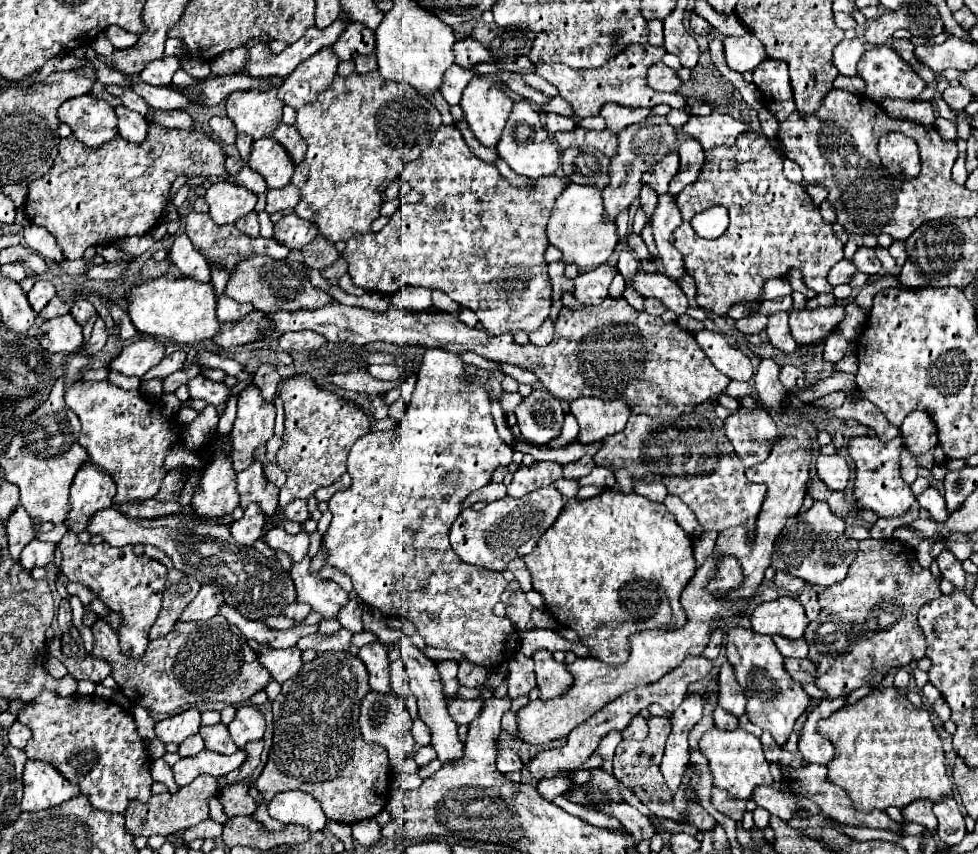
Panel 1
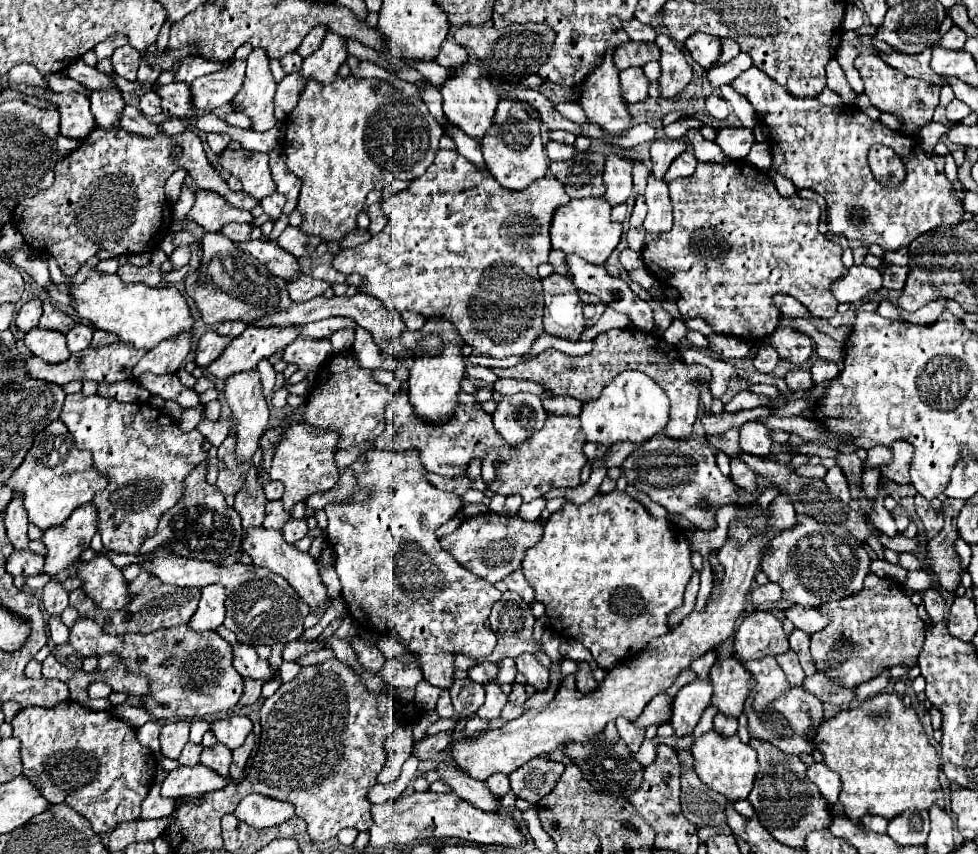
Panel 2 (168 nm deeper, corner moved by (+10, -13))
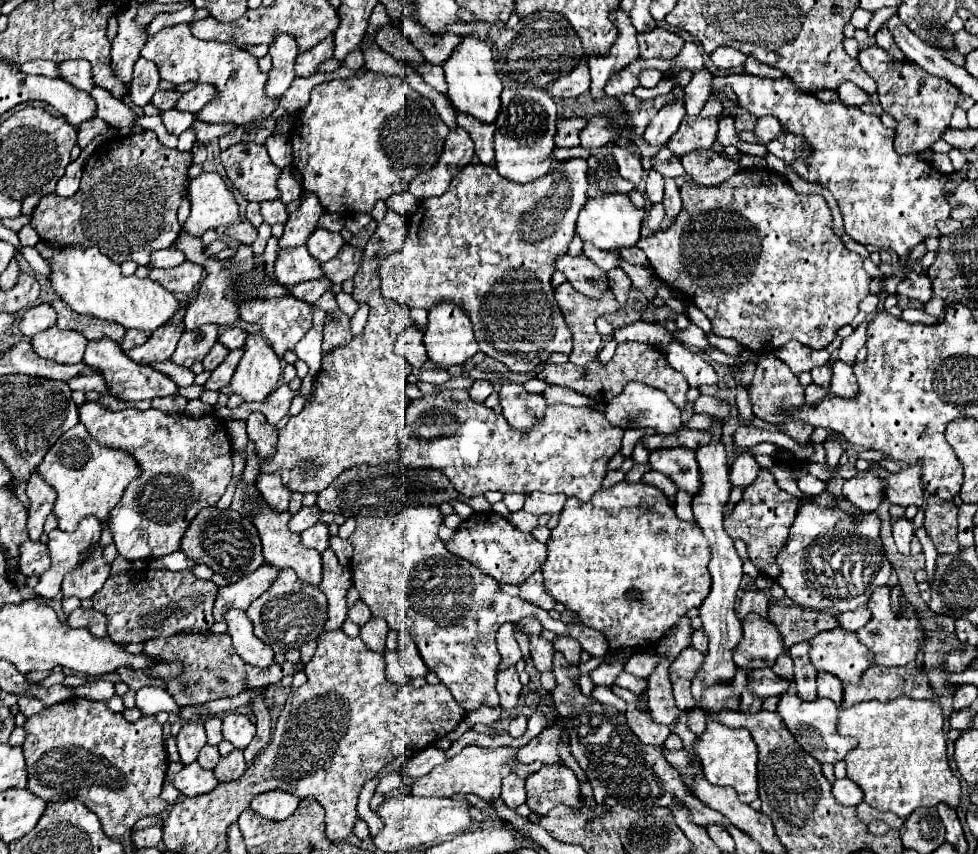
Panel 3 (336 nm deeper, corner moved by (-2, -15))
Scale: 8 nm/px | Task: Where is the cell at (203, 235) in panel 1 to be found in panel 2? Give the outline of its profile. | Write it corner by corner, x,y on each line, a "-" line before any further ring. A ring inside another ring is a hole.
247,240
239,244
241,250
249,250
249,254
253,254
263,266
267,266
267,270
273,276
279,276
283,280
291,280
295,274
299,274
299,264
297,258
293,254
289,254
287,250
279,248
277,242
271,240

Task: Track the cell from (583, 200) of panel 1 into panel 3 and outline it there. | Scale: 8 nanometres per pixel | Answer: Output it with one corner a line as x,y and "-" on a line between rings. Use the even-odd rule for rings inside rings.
609,194
609,196
591,198
579,212
577,236
583,242
595,244
603,252
621,252
623,248
631,248
637,244
643,218
645,218
645,210
635,208
625,194

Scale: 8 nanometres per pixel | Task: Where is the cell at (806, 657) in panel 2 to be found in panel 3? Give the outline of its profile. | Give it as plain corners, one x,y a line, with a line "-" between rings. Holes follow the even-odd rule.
819,672
817,674
819,696
831,698
835,704
841,702
841,686
843,686
843,682
837,680
837,676
831,676
831,672

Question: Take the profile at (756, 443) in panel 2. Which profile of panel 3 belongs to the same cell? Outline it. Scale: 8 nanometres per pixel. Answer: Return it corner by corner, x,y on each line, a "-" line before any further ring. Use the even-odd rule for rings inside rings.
743,452
743,454
741,454
739,458
735,458
735,462
731,464
729,482
731,482
733,486
749,486
749,484
757,478
759,470
761,470
761,466
757,464
757,460
755,460
751,454

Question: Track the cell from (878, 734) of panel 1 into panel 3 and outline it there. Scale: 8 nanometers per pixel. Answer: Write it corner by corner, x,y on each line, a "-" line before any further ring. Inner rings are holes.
901,696
889,704
877,700
839,710
841,736
857,738
857,748
845,756
847,778
861,786
865,802
879,812
893,812
907,818
921,806
949,804
957,808
961,798
959,778
949,768
943,736
943,710
933,700

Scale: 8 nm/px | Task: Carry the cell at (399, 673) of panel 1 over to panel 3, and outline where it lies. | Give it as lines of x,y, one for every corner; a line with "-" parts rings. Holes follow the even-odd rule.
401,632
399,634
399,658
401,658
401,668
403,668
403,674
409,676
409,678
425,678
429,674
413,638
407,634
407,632

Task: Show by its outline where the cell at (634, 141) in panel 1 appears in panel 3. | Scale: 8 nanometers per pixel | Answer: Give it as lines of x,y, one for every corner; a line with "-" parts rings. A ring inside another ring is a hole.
619,146
613,148
613,158
615,158
617,166
619,166
619,174
621,174
625,180
629,180
629,182
633,182
635,186
639,186
639,182
643,180
641,160
639,160
633,152
629,152
629,150
625,150
625,148
619,148

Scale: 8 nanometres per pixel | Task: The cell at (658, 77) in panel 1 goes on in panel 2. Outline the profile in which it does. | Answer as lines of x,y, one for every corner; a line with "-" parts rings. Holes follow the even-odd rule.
641,68
621,70
621,74
619,74
619,86
621,86
621,96
623,96
625,102
641,102
641,100
647,98
649,82
641,74

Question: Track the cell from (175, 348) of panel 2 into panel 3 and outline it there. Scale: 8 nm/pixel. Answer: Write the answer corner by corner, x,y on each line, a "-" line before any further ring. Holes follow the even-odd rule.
205,324
201,328
195,328
193,332
183,332
177,350
171,356
171,362
175,362
177,366
191,368
195,362
201,362
207,356
207,352
217,342
217,336
219,336
217,324

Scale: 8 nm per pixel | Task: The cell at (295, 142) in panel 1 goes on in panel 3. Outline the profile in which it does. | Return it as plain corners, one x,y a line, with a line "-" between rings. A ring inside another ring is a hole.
303,190
299,208
285,222
285,232
279,238
279,246
281,248
303,246
307,236
317,228
317,220
319,216
323,216
323,212
325,210
321,208
317,196
313,196
313,192
309,190

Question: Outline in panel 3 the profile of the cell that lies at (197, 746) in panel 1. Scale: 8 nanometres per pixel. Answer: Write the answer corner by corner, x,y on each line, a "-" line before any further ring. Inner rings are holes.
203,746
203,750
199,752
199,758
197,758
197,762
199,762
199,766
203,766
203,768
207,768
207,770
213,770
215,766
217,766
217,762
219,762
219,752
217,752
217,746

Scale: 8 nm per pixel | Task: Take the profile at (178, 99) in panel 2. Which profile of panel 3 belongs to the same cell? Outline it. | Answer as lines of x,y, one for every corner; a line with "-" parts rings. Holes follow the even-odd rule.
157,90
151,98
151,102
159,108
159,110
169,110
169,108
175,108
177,100
181,98
183,94
177,92
177,90
169,90
169,92
163,92
163,90

